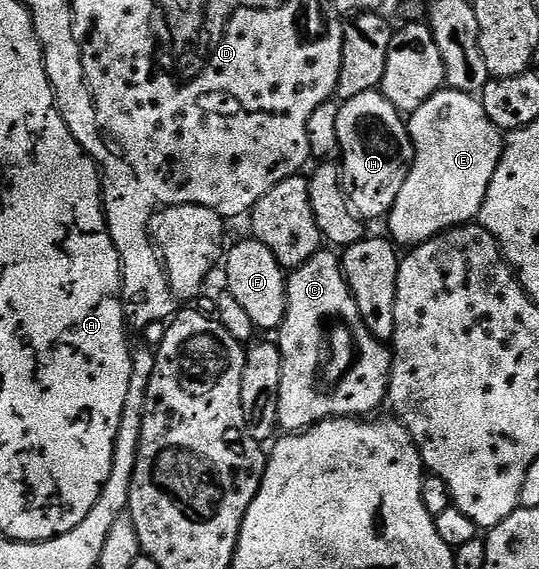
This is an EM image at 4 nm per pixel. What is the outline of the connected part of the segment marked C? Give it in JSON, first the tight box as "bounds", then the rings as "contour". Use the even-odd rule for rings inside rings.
{"bounds":[276,248,394,432],"contour":[[[323,248],[318,251],[318,253],[314,254],[308,261],[304,264],[300,264],[299,266],[293,267],[289,271],[288,277],[286,279],[286,315],[284,316],[284,320],[282,321],[280,329],[276,334],[276,341],[278,346],[281,348],[283,355],[282,360],[282,371],[280,372],[280,400],[278,401],[278,425],[281,427],[283,431],[286,432],[301,432],[303,430],[308,430],[310,427],[315,426],[317,422],[325,422],[327,418],[356,418],[359,420],[365,419],[367,416],[374,416],[378,409],[381,406],[385,407],[388,402],[388,395],[390,392],[390,373],[392,372],[392,368],[394,367],[394,356],[391,350],[391,347],[387,345],[385,342],[378,341],[377,338],[367,337],[366,341],[366,350],[359,349],[357,351],[356,357],[354,359],[353,366],[347,372],[346,377],[342,379],[342,381],[338,382],[337,385],[333,387],[334,390],[331,394],[321,394],[318,391],[318,378],[320,382],[320,362],[318,366],[318,362],[314,357],[318,354],[318,337],[322,334],[322,325],[325,324],[326,318],[338,318],[334,320],[341,320],[346,324],[355,324],[361,323],[362,317],[360,316],[360,308],[356,304],[356,300],[354,299],[354,291],[350,289],[350,281],[346,279],[346,274],[342,270],[342,259],[339,257],[337,253],[333,249]],[[298,353],[302,358],[290,358],[290,354]]]}

